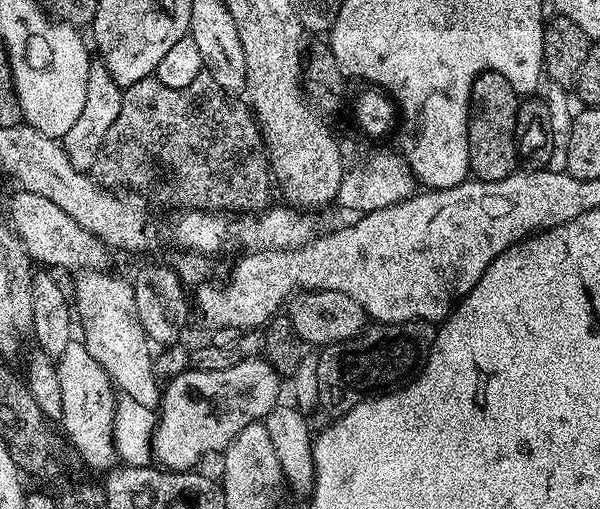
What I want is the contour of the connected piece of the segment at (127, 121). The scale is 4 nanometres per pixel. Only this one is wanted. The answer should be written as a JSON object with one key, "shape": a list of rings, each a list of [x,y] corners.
{"shape":[[[156,78],[141,80],[128,86],[122,94],[120,114],[116,114],[116,122],[108,134],[104,134],[104,142],[96,154],[96,162],[92,175],[103,188],[111,190],[129,190],[145,198],[151,205],[163,204],[166,208],[182,210],[201,210],[203,212],[216,212],[219,214],[254,214],[265,209],[271,203],[270,188],[272,190],[272,177],[267,165],[267,155],[264,151],[262,136],[258,130],[258,121],[252,115],[251,109],[245,103],[233,104],[231,97],[211,78],[199,78],[187,88],[169,88]]]}

